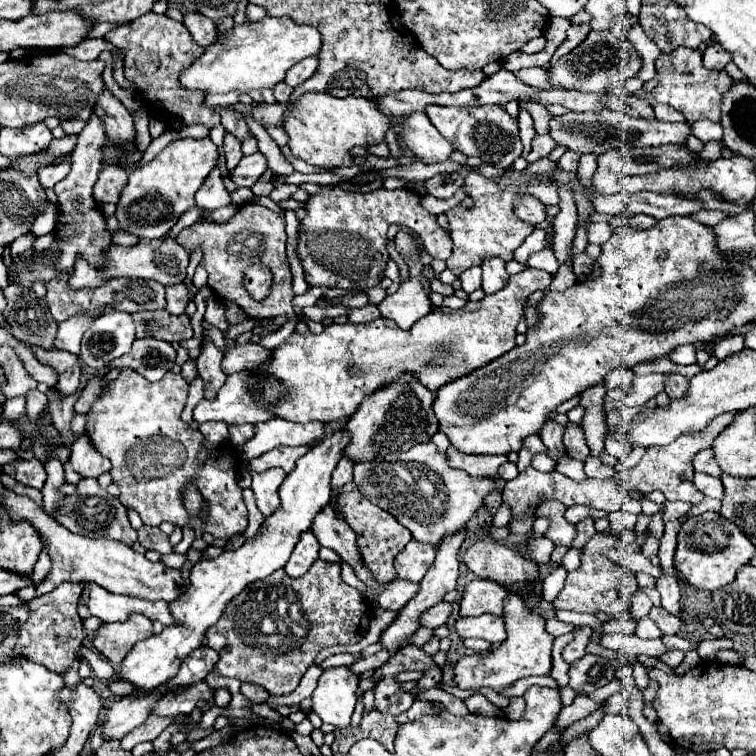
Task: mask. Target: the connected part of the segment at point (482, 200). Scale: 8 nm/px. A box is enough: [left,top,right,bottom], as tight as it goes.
[445,157,559,277]

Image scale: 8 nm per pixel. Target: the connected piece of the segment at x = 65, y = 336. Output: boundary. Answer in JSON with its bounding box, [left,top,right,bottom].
[55,313,93,355]

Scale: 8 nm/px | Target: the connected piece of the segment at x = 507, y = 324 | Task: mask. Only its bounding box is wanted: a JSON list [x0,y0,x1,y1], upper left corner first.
[259,267,551,423]

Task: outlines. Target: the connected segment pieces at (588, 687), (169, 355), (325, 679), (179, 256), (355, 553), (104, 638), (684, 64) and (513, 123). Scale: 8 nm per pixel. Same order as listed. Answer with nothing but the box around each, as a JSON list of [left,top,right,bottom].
[[569,655,615,695],[109,339,175,381],[311,667,359,727],[67,237,189,289],[313,505,389,589],[93,615,153,663],[653,47,733,123],[427,105,521,169]]

